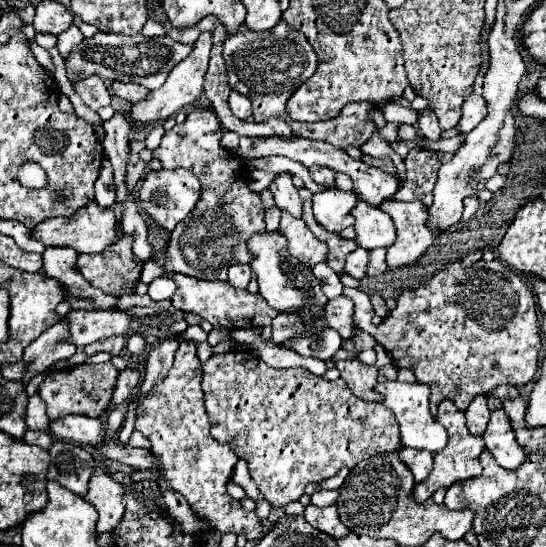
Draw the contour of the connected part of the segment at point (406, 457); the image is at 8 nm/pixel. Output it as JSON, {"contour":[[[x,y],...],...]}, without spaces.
{"contour":[[[407,447],[399,455],[401,455],[401,461],[411,469],[415,483],[421,483],[423,479],[427,479],[427,475],[431,473],[431,467],[433,467],[433,453]]]}

